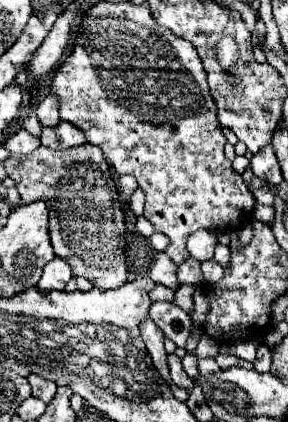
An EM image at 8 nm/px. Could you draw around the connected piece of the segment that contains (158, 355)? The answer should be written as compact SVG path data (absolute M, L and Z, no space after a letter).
M149 316L141 324L141 338L143 338L143 342L145 342L145 346L147 346L147 350L149 350L151 358L153 358L153 364L159 370L159 374L167 382L171 382L169 366L167 366L167 352L165 352L165 346L163 346L165 334L161 334L161 330L157 330L157 324Z

